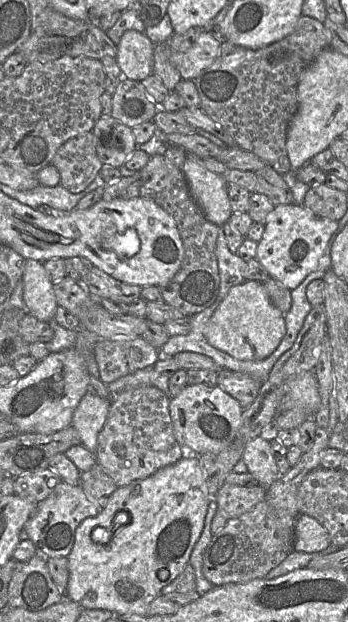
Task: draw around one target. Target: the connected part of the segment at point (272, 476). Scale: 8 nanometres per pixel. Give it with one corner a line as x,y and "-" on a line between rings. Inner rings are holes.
260,436
247,443
242,460
248,468
248,473
265,489
282,476
278,472
270,442

